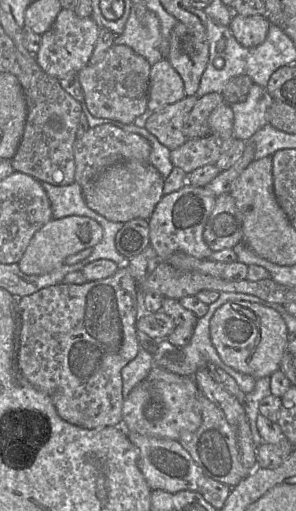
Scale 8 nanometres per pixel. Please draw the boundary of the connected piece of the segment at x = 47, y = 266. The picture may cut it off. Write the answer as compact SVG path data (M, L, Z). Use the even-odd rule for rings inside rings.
M71 215L53 218L34 234L18 266L27 275L51 273L64 265L68 256L86 248L93 248L102 239L103 231L101 224L88 216Z

